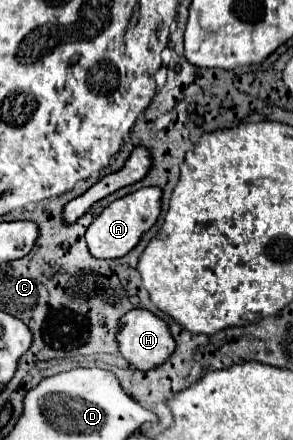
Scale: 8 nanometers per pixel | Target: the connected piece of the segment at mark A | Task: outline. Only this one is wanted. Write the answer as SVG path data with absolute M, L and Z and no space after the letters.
M150 186L150 188L134 190L124 198L114 200L110 206L106 206L102 214L86 230L86 242L90 254L94 254L94 258L120 258L128 254L138 244L140 236L148 228L152 228L152 224L158 220L160 198L162 198L162 190Z

